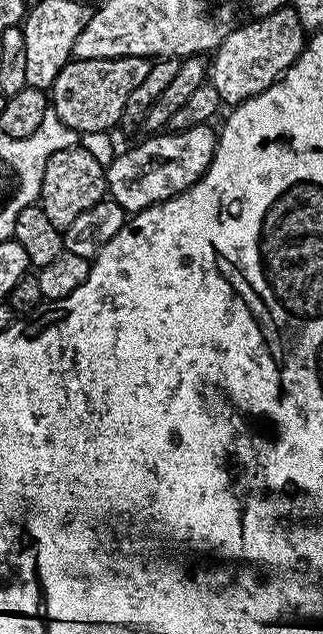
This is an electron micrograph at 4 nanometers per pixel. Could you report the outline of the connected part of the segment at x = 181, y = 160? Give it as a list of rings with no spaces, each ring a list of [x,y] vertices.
[[[212,125],[196,126],[190,130],[157,132],[145,136],[138,146],[116,155],[105,172],[107,194],[125,209],[126,215],[138,214],[160,202],[171,200],[176,194],[189,190],[213,163],[217,134]]]

